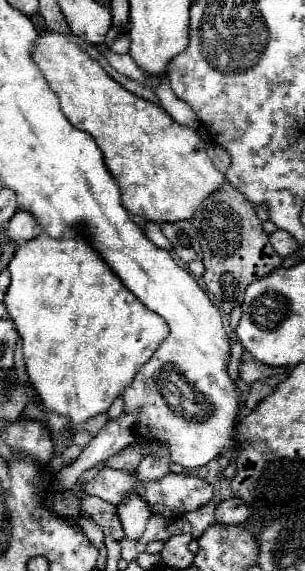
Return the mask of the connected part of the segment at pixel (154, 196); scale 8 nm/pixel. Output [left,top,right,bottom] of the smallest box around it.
[33,31,225,223]

